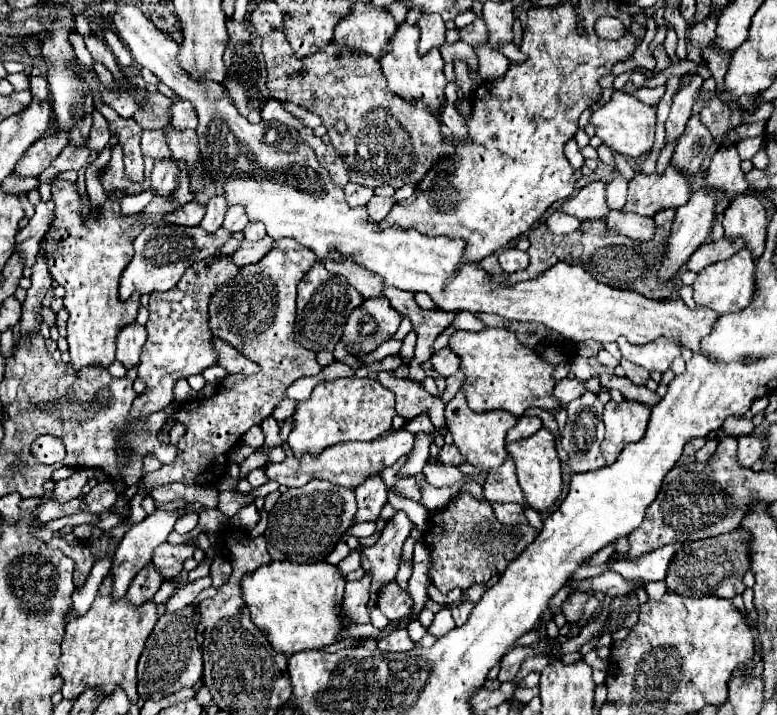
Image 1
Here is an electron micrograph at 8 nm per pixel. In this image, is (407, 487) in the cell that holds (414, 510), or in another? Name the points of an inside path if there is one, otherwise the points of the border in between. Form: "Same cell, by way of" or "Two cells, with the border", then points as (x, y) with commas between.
Two cells, with the border (391, 489), (393, 492), (395, 492), (397, 495), (400, 495), (403, 498), (411, 499), (415, 502), (420, 503)

